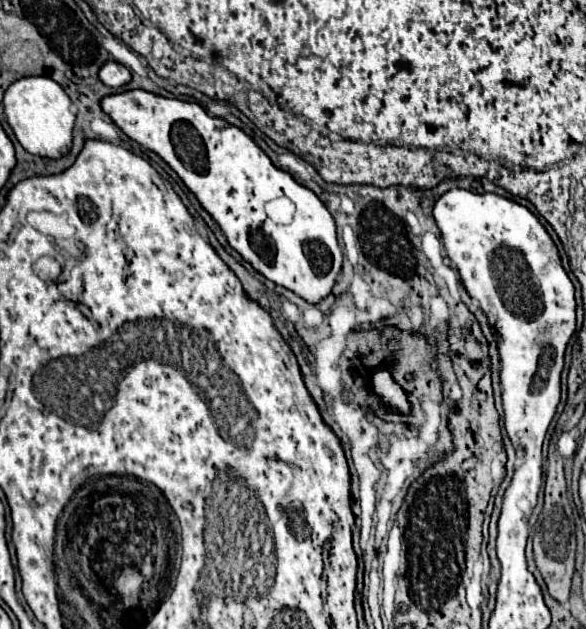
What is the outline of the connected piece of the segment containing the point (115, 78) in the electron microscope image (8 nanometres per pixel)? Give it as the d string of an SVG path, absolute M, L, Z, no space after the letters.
M109 61L109 65L103 65L101 67L101 73L99 73L101 81L107 85L107 87L113 87L113 89L119 89L123 85L127 85L131 81L131 71L121 65L121 63L115 63L115 61Z

